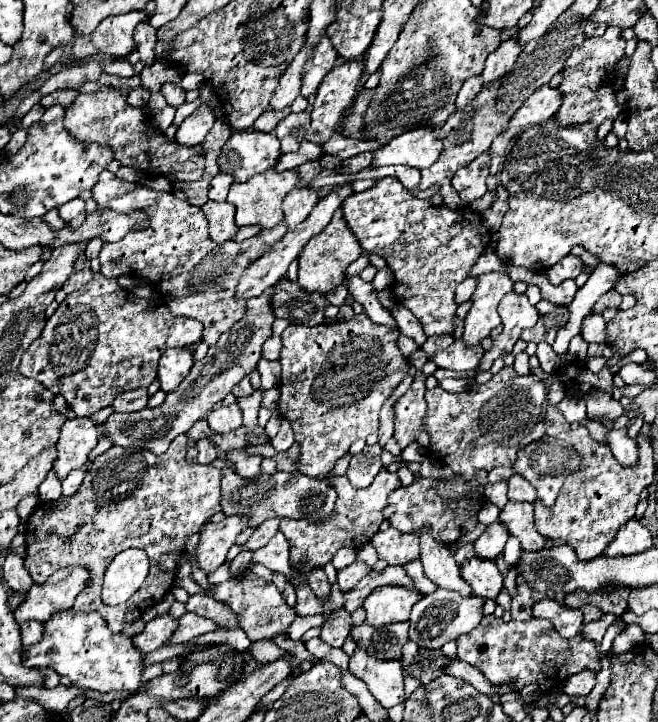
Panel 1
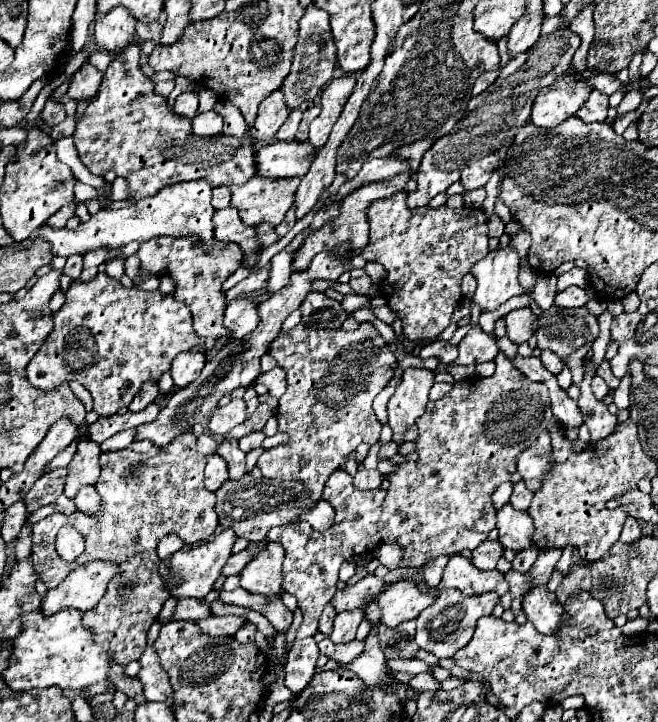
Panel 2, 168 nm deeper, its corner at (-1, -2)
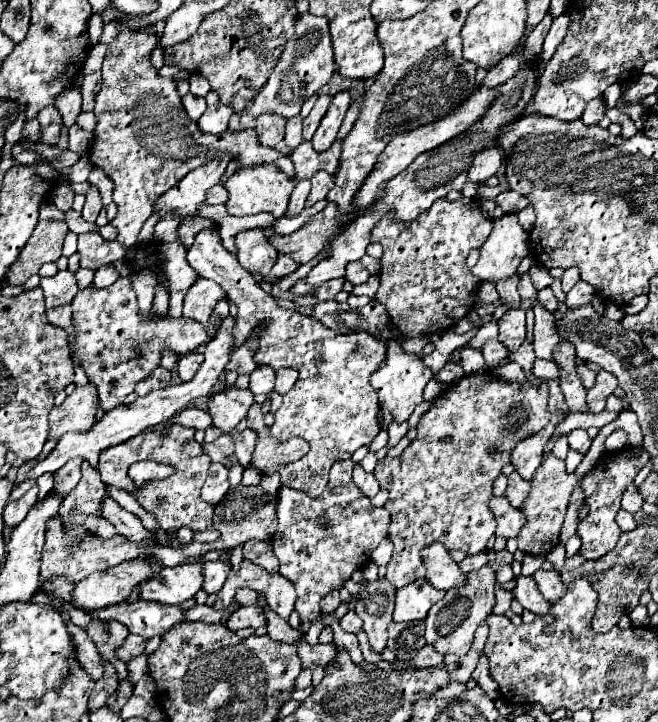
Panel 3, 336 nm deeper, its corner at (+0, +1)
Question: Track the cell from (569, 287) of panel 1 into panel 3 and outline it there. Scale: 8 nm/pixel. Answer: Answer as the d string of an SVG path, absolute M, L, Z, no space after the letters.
M577 281L575 287L567 293L567 307L571 309L577 309L577 307L583 307L583 305L589 305L591 299L595 297L595 287L589 285L587 281Z

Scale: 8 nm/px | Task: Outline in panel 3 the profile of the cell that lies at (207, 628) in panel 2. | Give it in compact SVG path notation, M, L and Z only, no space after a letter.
M253 605L253 607L239 607L239 609L231 615L231 619L229 619L229 623L227 623L227 627L229 627L231 631L243 629L243 627L253 627L253 629L257 629L257 627L261 627L261 625L267 625L267 619L265 619L263 609L257 607L257 605Z

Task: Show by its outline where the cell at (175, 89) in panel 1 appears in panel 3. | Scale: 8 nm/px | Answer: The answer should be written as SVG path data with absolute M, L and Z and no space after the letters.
M187 93L187 95L183 97L183 107L185 107L189 119L197 121L197 119L203 115L203 111L205 111L207 105L205 105L205 99L203 99L203 97L195 97L195 95Z

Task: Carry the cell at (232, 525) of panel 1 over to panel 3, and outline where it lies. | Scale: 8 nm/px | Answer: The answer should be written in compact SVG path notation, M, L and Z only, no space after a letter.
M201 563L163 567L159 575L149 579L139 593L139 599L155 601L161 605L181 605L187 599L193 599L195 593L203 587Z

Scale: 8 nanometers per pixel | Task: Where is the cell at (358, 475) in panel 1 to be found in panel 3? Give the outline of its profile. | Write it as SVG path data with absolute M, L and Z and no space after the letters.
M355 465L355 469L353 469L353 481L363 491L363 495L367 495L367 497L375 497L379 493L377 479L373 477L373 473L367 473L361 465Z

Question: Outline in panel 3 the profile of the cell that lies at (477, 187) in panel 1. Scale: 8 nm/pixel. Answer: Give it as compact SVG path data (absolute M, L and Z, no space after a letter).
M497 147L483 149L481 153L475 155L475 159L469 167L469 181L481 183L481 181L489 179L491 175L495 175L499 167L501 167L501 151Z

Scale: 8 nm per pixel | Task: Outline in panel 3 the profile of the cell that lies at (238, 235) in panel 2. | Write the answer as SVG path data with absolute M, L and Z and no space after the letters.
M263 229L241 231L235 237L235 243L239 249L237 259L249 273L261 273L265 277L271 273L279 251L269 243Z

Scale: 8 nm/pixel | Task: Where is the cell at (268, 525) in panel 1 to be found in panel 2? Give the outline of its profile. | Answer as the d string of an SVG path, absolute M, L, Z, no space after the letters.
M244 548L244 550L240 550L240 552L236 552L236 554L232 554L232 556L228 558L222 574L224 574L224 576L240 574L242 568L244 568L250 560L252 560L252 550L250 550L250 548Z

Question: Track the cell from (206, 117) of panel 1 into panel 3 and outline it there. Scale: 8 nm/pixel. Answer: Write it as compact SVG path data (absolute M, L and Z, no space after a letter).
M213 105L213 107L207 107L207 111L201 115L201 119L197 121L199 129L205 131L205 133L213 133L213 135L221 135L227 131L227 125L229 125L229 117L233 115L231 107L227 105Z

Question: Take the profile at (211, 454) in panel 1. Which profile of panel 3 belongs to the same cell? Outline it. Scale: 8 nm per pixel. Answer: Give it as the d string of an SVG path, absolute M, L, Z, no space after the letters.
M211 463L207 481L205 481L203 489L201 489L203 501L215 507L227 495L229 489L231 489L231 485L227 481L227 469L221 463Z

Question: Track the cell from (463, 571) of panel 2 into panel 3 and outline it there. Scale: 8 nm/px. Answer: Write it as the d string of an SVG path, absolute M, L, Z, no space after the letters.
M433 543L421 551L425 565L425 579L439 591L449 591L455 587L463 587L467 577L459 571L459 565L451 559L449 551L441 543Z

